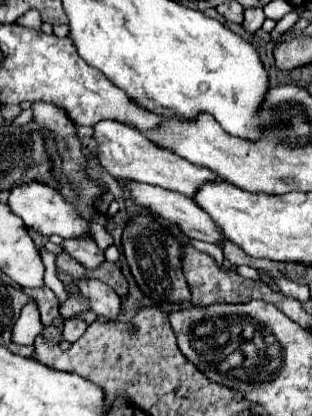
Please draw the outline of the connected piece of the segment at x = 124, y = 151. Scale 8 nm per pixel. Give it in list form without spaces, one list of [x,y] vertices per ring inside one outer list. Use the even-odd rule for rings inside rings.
[[[99,121],[93,127],[93,139],[97,143],[97,159],[101,163],[101,167],[113,175],[115,179],[135,179],[135,181],[143,181],[143,183],[151,183],[151,185],[159,185],[163,189],[171,189],[171,191],[179,191],[183,195],[193,195],[195,187],[199,187],[199,183],[203,183],[205,179],[215,179],[221,181],[219,177],[215,177],[213,171],[197,167],[185,159],[181,159],[179,155],[173,155],[171,151],[159,149],[155,143],[151,143],[149,139],[145,139],[143,135],[139,135],[139,131],[131,129],[129,125],[117,123],[117,121]]]

